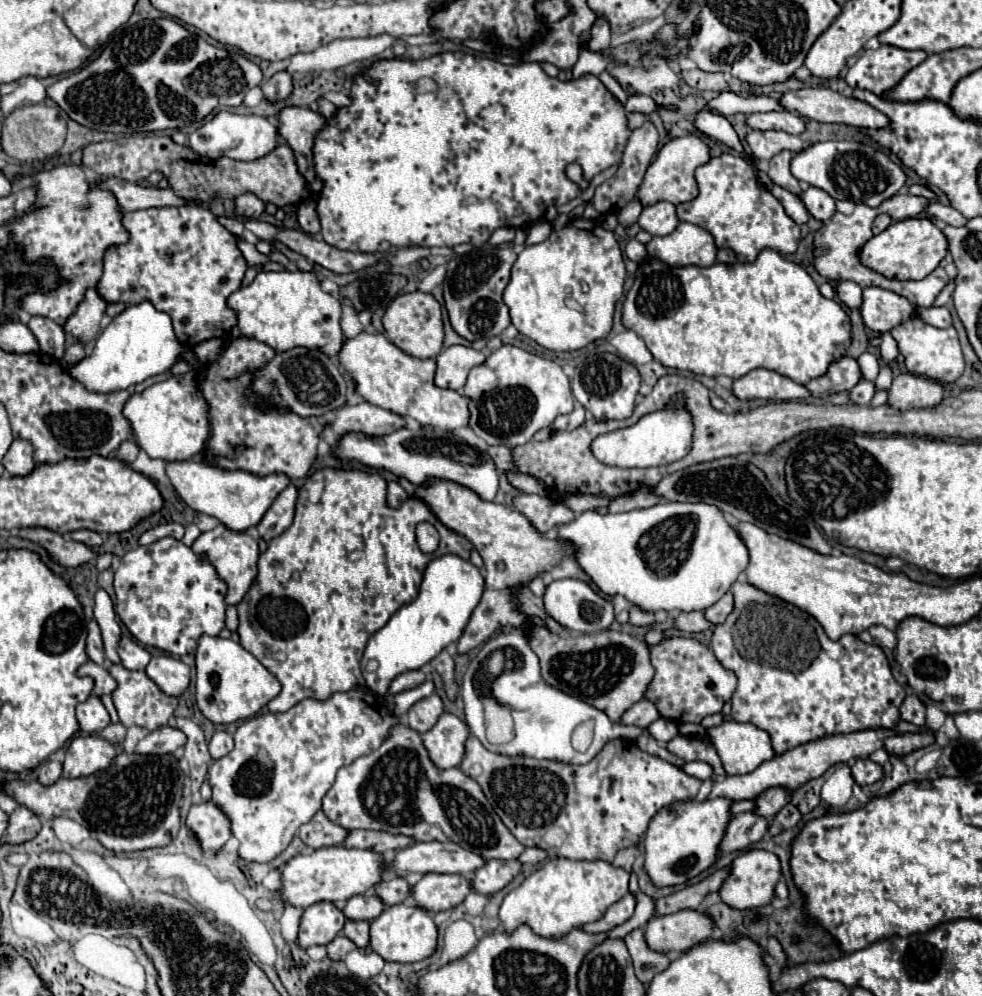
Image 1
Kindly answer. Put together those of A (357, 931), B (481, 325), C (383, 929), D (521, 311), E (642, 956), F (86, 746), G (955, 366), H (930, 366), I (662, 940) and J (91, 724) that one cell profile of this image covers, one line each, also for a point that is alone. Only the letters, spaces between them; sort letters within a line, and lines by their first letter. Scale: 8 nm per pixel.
A
B
C
D
E
F
G H
I
J

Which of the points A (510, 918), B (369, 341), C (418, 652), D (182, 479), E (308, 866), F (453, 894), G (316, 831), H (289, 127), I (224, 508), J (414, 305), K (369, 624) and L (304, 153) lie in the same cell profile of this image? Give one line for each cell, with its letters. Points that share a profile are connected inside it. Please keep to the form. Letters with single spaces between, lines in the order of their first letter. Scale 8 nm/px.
A
B
C
D I
E
F
G
H L
J
K

